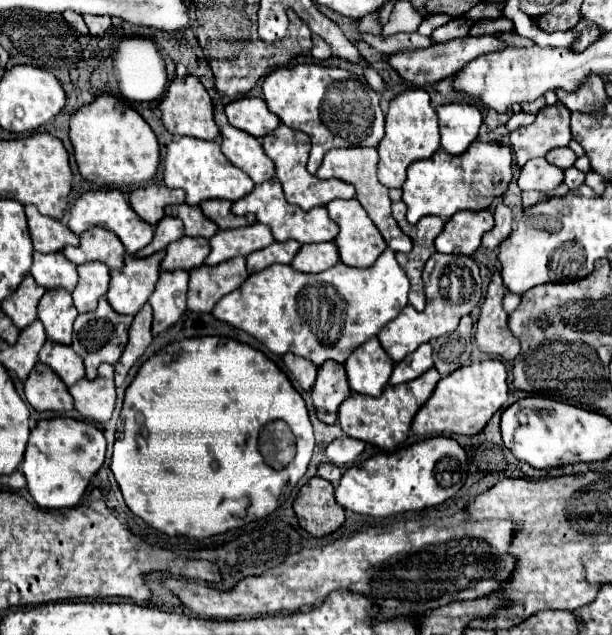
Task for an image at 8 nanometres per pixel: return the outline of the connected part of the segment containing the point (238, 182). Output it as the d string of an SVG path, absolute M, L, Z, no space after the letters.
M192 136L174 138L166 146L166 156L162 166L164 166L164 184L168 188L182 188L186 192L186 204L190 206L210 198L224 198L236 202L246 194L250 194L254 188L254 182L242 170L238 170L234 164L228 162L218 142L198 140Z

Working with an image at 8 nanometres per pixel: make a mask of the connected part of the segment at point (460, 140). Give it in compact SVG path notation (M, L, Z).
M452 102L438 108L442 150L462 154L476 138L482 124L482 114L468 102Z

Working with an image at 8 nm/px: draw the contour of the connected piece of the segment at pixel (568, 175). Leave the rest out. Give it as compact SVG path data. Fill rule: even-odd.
M570 168L564 172L564 184L568 184L570 190L576 190L578 186L584 184L584 172L580 172L578 168Z

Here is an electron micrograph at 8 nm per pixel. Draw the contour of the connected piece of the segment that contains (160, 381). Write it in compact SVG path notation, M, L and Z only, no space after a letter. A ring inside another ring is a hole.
M200 336L168 344L142 364L126 388L110 468L122 488L126 506L136 516L168 536L200 540L272 514L306 474L312 450L314 434L308 410L288 376L248 344L222 336ZM272 420L284 420L296 436L296 456L290 462L290 472L270 468L258 452L258 432Z

